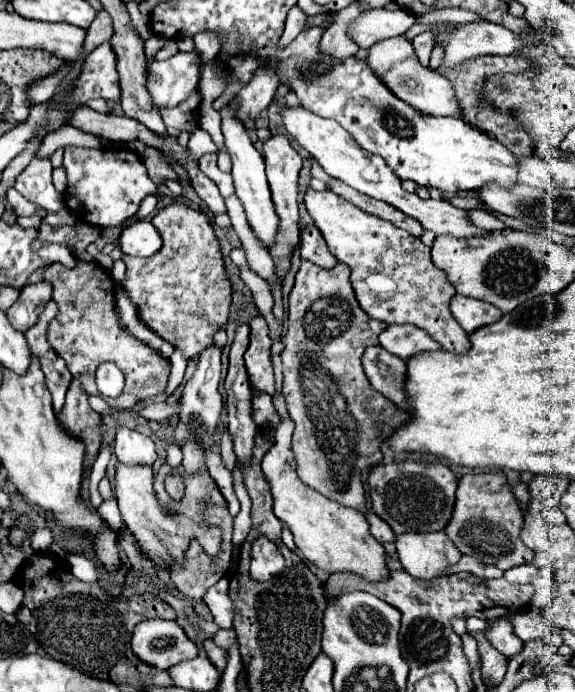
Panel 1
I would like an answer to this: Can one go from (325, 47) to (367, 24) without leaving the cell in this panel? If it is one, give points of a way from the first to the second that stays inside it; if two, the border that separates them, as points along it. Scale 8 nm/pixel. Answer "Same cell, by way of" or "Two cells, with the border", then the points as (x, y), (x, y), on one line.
Two cells, with the border (359, 48), (347, 32), (348, 25), (364, 13)

